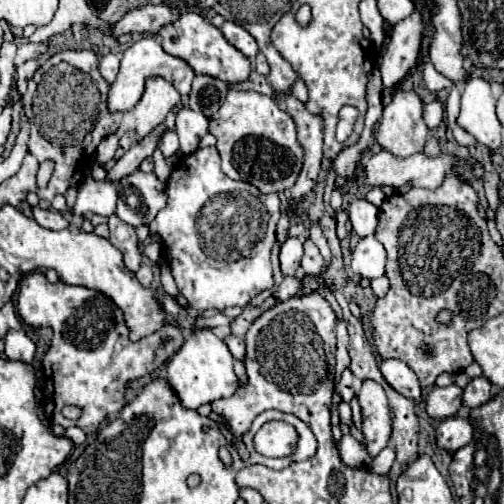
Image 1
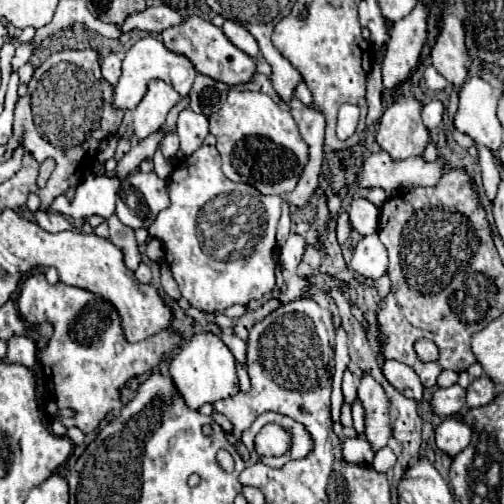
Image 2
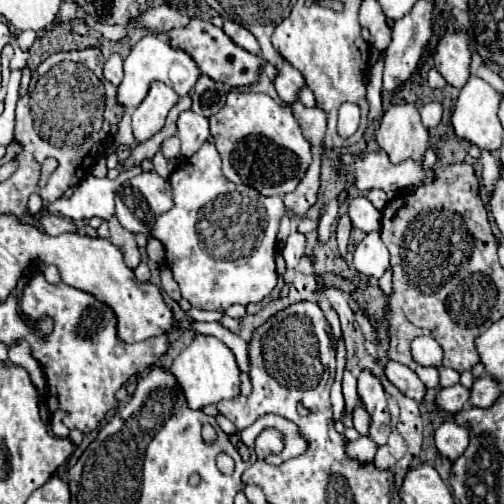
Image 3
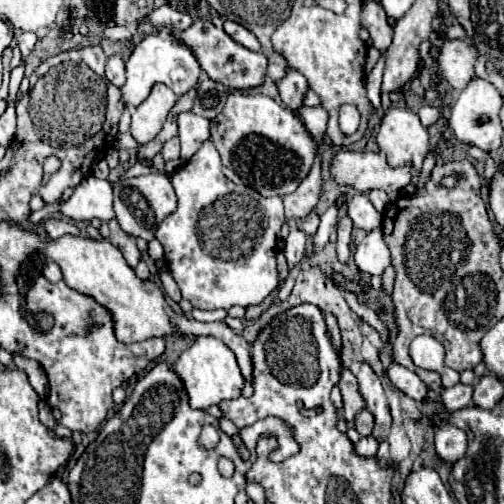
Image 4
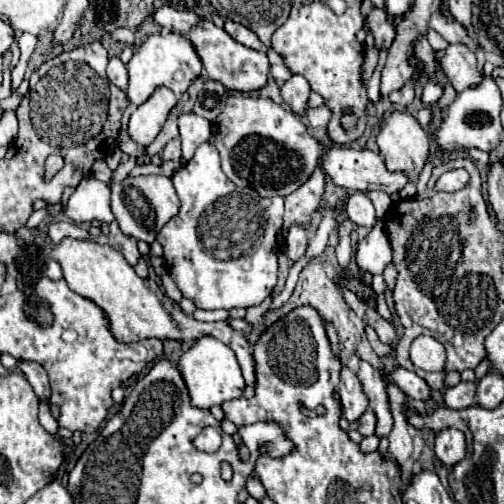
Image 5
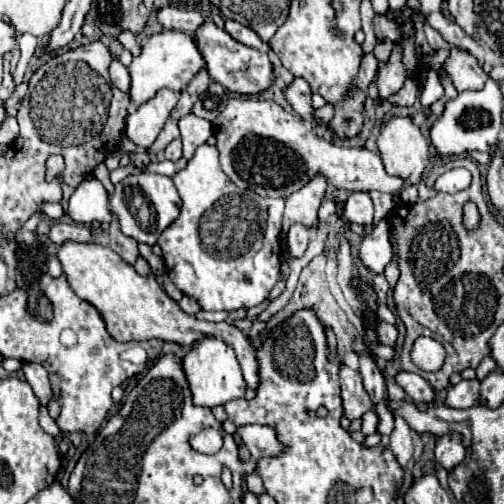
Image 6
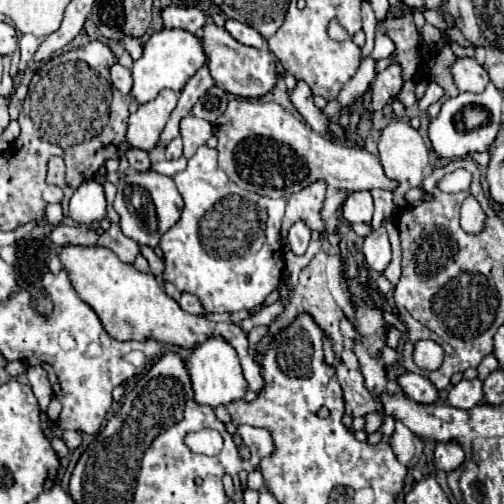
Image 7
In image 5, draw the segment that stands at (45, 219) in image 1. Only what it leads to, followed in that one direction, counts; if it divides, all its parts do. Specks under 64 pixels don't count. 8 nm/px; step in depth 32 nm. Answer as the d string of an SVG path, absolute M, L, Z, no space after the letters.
M52 222L48 226L48 236L54 244L58 244L64 238L76 238L76 240L88 240L90 238L86 228L72 224L72 222Z

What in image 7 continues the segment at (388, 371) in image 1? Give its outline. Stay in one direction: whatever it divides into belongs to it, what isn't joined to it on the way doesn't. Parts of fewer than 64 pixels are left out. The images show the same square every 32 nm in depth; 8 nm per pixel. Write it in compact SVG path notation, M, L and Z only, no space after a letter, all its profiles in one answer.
M408 372L408 374L400 376L398 382L400 382L404 394L410 396L412 400L420 402L420 404L434 404L434 402L438 400L438 390L436 390L436 386L434 386L428 378L424 378L424 376L420 376L420 374Z

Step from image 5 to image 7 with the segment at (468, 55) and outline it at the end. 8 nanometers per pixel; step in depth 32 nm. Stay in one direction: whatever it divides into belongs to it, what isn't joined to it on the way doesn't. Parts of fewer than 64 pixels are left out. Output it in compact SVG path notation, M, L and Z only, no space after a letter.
M456 58L452 76L460 92L484 92L490 82L488 72L474 58Z

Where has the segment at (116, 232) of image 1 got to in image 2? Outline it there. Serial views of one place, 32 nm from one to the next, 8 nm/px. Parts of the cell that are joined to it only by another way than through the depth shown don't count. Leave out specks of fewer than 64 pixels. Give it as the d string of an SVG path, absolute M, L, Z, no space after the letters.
M116 216L108 218L108 226L110 226L110 242L122 250L126 266L130 270L136 270L140 264L140 252L138 252L138 244L134 238L134 230L120 224L120 220Z

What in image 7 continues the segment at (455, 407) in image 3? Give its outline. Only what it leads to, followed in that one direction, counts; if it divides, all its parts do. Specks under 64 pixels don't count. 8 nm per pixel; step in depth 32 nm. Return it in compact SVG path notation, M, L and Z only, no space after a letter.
M474 378L474 380L462 380L460 384L450 388L450 404L456 408L464 408L470 410L476 404L480 404L484 400L484 390L482 390L482 380Z

